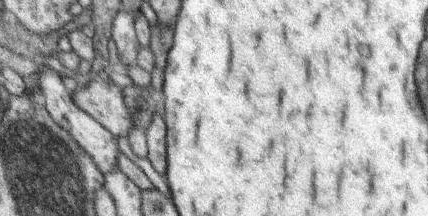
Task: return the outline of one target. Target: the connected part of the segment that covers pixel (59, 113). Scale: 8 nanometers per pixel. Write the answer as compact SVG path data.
M45 59L39 60L39 82L42 92L42 101L46 105L49 114L54 118L57 124L60 124L76 140L77 144L91 156L97 170L102 174L110 173L113 169L118 168L121 152L117 149L115 137L103 128L93 117L82 111L82 108L73 101L72 94L65 88L62 76L59 76L53 69L45 69Z

